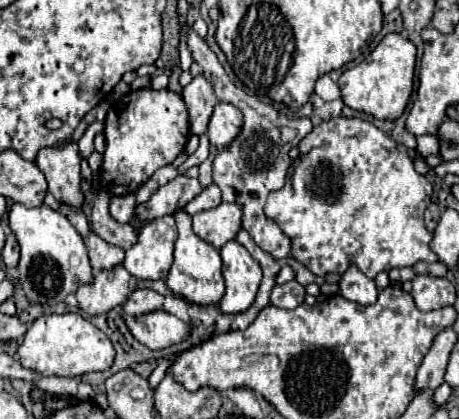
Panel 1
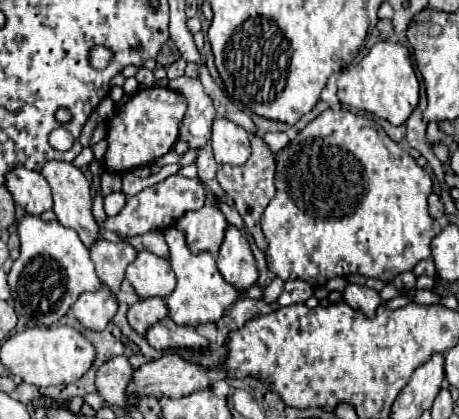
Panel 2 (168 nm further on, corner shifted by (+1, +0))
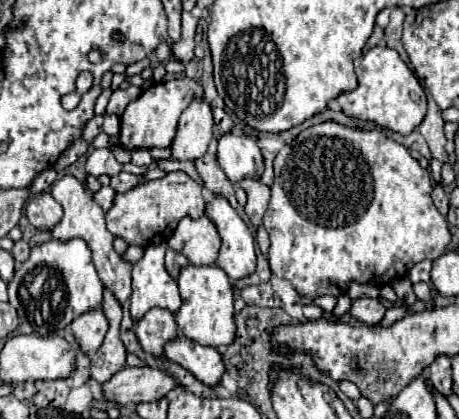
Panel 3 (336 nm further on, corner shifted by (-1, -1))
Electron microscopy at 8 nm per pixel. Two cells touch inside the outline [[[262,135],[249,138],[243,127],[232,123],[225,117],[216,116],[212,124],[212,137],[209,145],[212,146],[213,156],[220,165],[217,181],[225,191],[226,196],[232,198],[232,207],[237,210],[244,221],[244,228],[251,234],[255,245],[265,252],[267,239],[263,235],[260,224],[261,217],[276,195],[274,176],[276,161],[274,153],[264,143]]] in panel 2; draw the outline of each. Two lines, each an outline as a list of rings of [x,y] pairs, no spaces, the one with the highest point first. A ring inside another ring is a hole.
[[[216,116],[213,121],[209,145],[212,146],[213,156],[220,166],[244,165],[252,152],[250,138],[245,129],[220,116]]]
[[[262,135],[250,138],[252,147],[249,160],[237,167],[229,165],[220,166],[217,173],[217,181],[221,184],[221,188],[225,191],[226,196],[232,198],[232,207],[237,210],[244,221],[244,228],[251,234],[255,245],[265,252],[267,247],[267,239],[263,235],[260,224],[261,217],[269,205],[270,201],[276,195],[274,185],[274,176],[276,171],[276,161],[274,153],[269,150],[267,144],[264,143]]]

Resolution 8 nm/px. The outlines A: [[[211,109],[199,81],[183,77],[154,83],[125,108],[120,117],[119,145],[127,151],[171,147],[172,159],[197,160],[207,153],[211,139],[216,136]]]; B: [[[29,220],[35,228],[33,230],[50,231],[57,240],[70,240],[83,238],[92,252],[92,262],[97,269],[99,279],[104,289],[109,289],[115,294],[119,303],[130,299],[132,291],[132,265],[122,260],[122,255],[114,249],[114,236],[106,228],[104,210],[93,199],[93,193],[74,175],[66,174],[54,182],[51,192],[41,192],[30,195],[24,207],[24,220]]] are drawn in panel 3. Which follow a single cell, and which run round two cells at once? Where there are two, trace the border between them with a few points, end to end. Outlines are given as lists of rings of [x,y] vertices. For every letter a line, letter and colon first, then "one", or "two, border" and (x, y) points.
A: two, border (203, 97), (196, 97), (180, 113), (175, 135), (170, 146)
B: two, border (50, 192), (62, 209), (60, 219), (50, 231)

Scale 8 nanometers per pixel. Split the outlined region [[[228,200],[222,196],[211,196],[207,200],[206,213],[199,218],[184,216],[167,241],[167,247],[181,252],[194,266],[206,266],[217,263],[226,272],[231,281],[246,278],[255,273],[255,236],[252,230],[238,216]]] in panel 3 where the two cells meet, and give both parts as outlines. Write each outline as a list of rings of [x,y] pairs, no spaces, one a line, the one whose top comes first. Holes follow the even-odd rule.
[[[214,195],[207,200],[206,214],[215,223],[222,241],[216,266],[220,266],[231,281],[251,276],[256,269],[255,236],[235,211],[222,196]]]
[[[206,213],[197,219],[184,216],[166,243],[167,247],[186,256],[194,266],[214,264],[221,244],[217,227]]]

